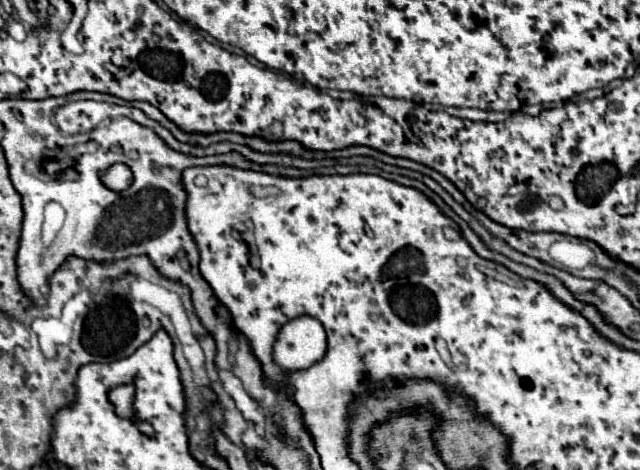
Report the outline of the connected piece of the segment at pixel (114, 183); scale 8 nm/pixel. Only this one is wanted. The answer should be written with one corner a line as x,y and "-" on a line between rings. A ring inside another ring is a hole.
113,163
107,171
103,171
101,183
103,183
107,189
111,189
111,191
121,193
121,191
129,189
129,185
133,183
133,173
131,173
131,169
129,169
127,165
123,165
123,163

